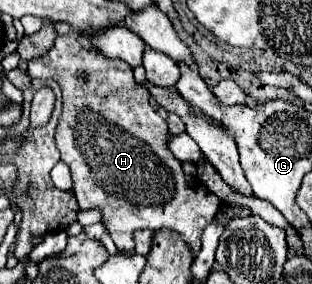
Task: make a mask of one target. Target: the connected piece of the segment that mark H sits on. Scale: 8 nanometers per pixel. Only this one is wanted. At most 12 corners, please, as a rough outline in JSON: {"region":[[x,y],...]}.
{"region":[[59,35],[57,149],[117,249],[221,201],[183,173],[133,69]]}

